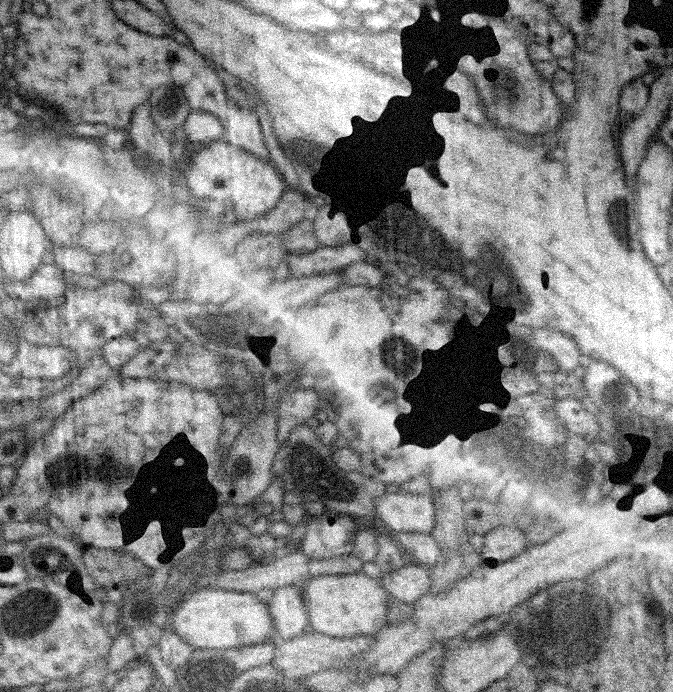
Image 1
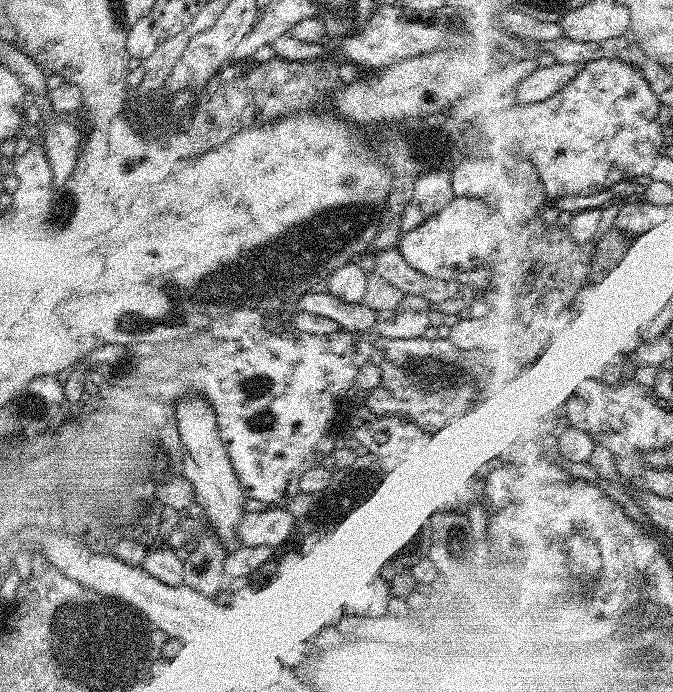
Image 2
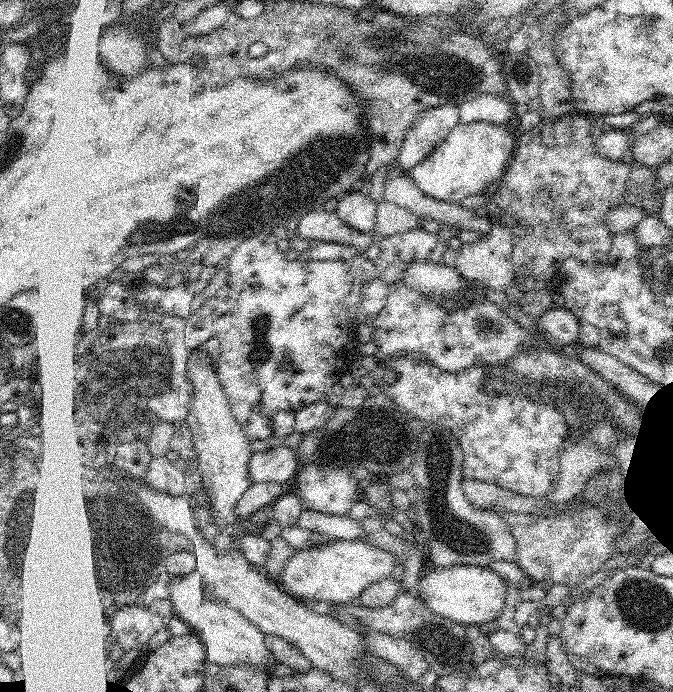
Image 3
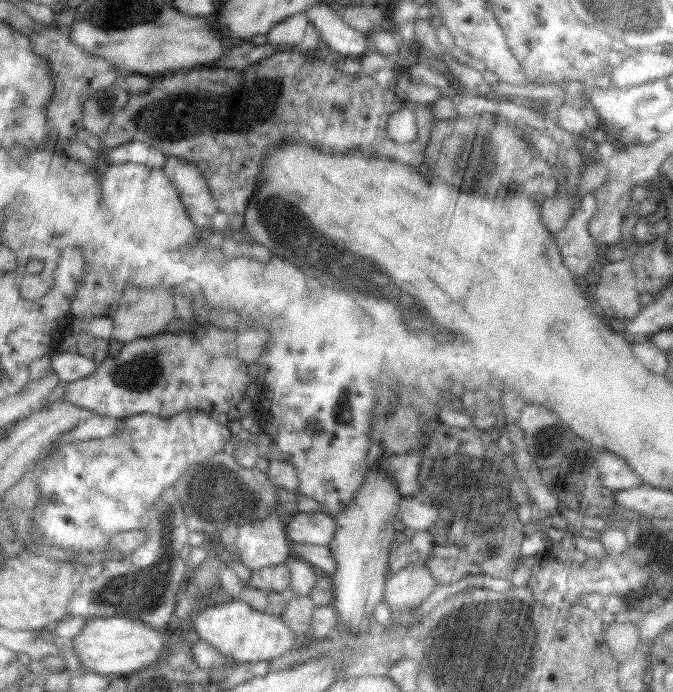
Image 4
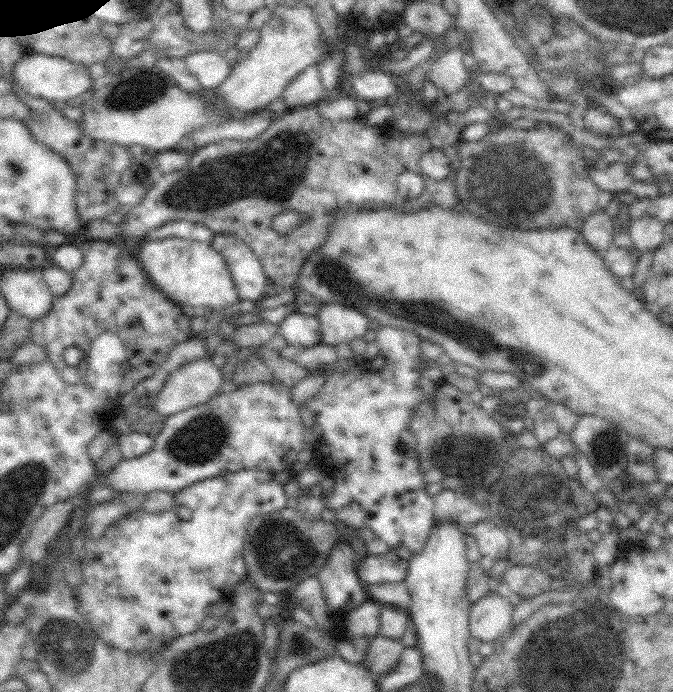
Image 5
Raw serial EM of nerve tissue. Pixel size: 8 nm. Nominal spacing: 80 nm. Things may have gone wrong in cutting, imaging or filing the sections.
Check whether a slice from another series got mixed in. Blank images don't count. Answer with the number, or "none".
none

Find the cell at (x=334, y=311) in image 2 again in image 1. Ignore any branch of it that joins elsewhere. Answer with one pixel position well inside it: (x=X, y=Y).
(x=323, y=260)

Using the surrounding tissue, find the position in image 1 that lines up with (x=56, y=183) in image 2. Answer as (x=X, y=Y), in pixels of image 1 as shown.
(x=633, y=190)

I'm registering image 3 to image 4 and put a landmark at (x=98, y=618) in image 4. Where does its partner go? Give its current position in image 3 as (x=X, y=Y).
(x=497, y=570)

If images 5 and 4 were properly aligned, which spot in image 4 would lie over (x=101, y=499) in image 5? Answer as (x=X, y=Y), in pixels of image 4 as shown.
(x=38, y=414)

